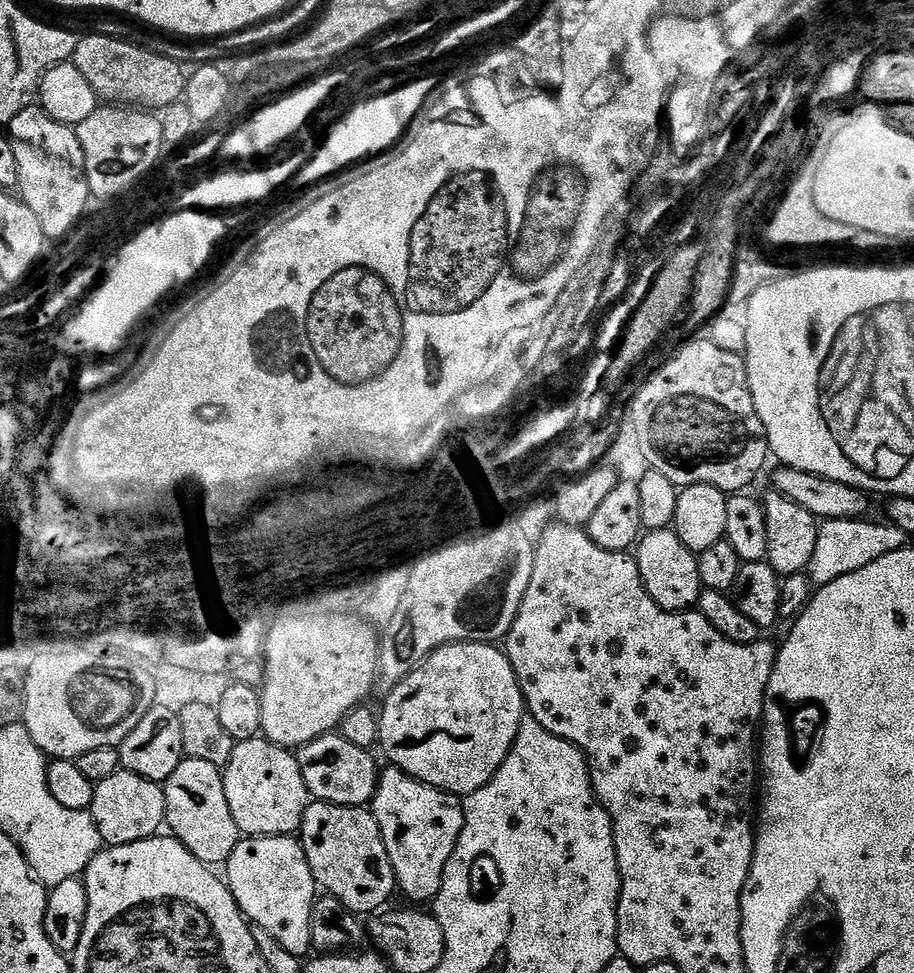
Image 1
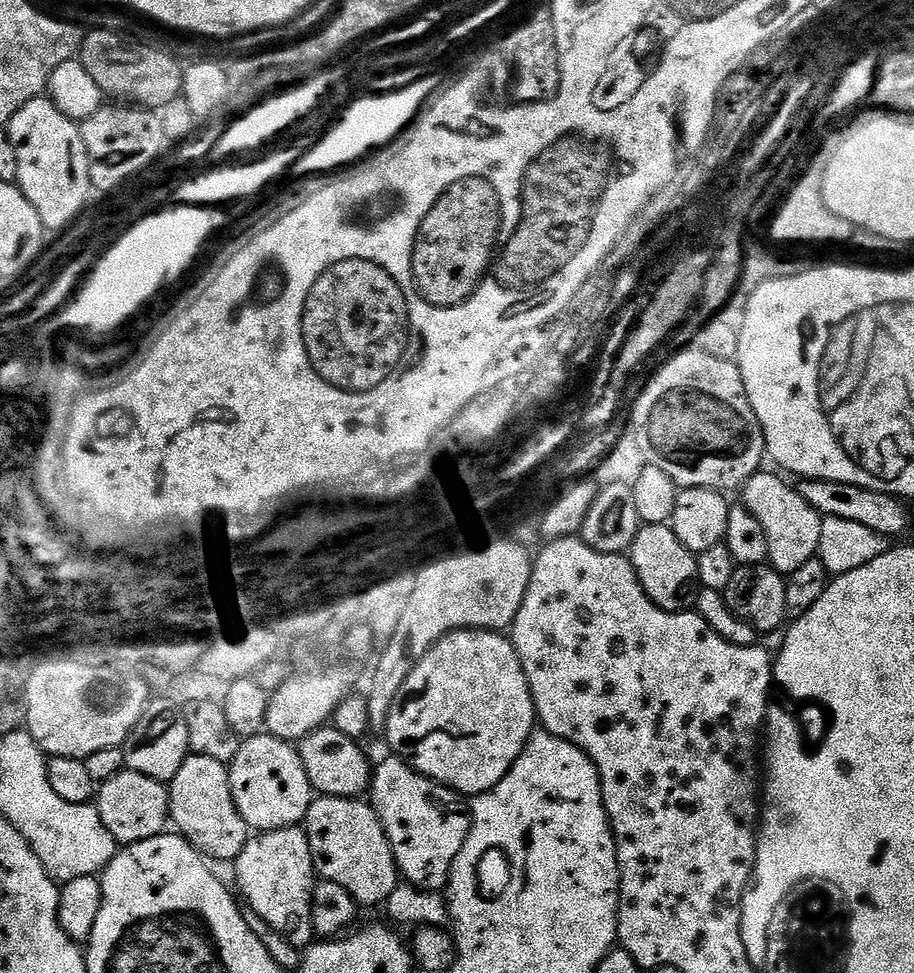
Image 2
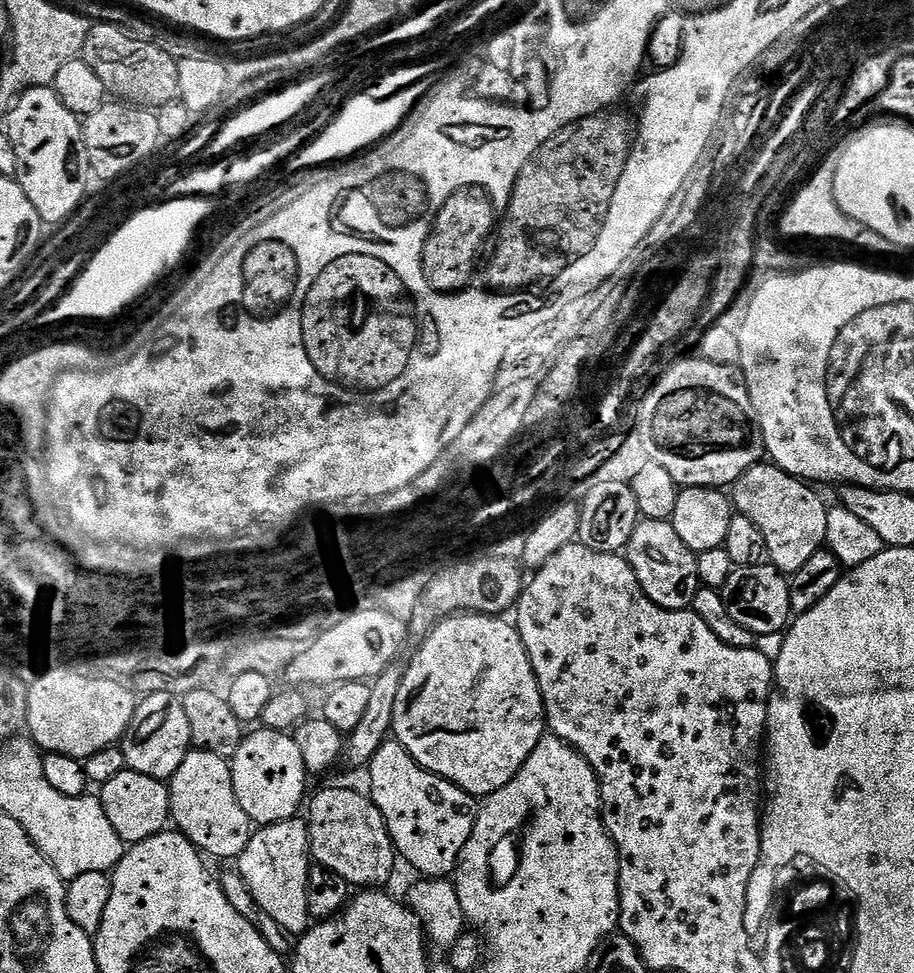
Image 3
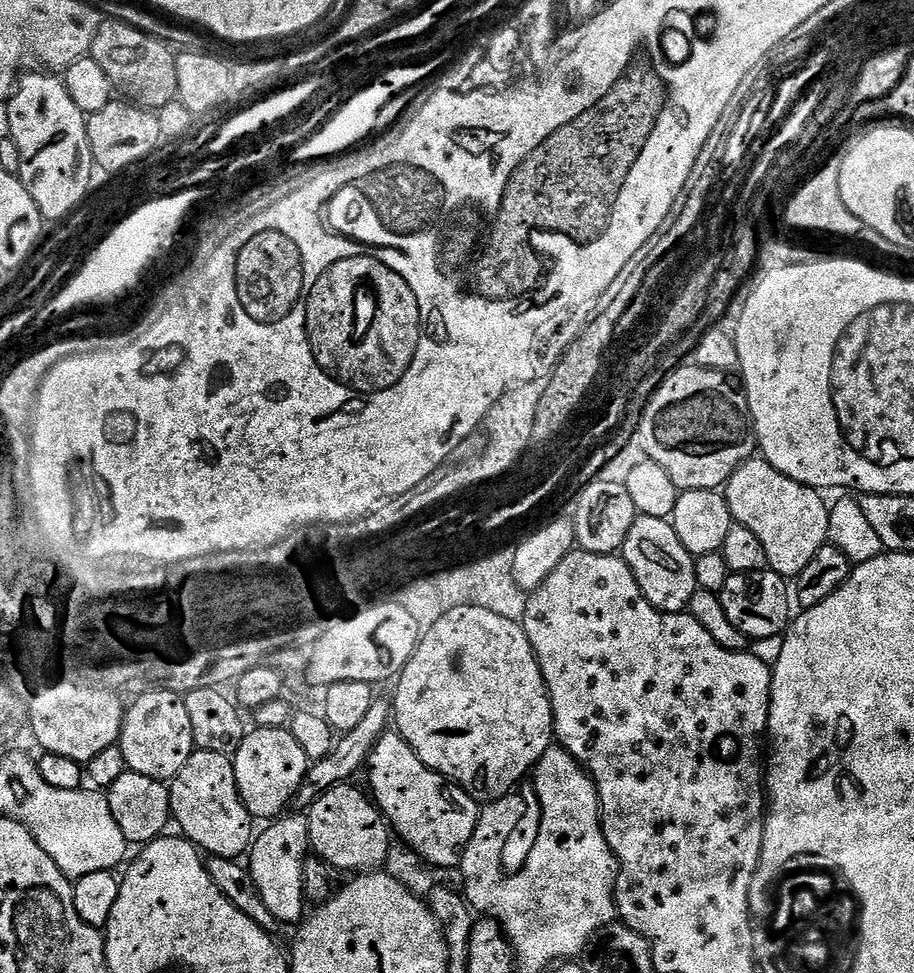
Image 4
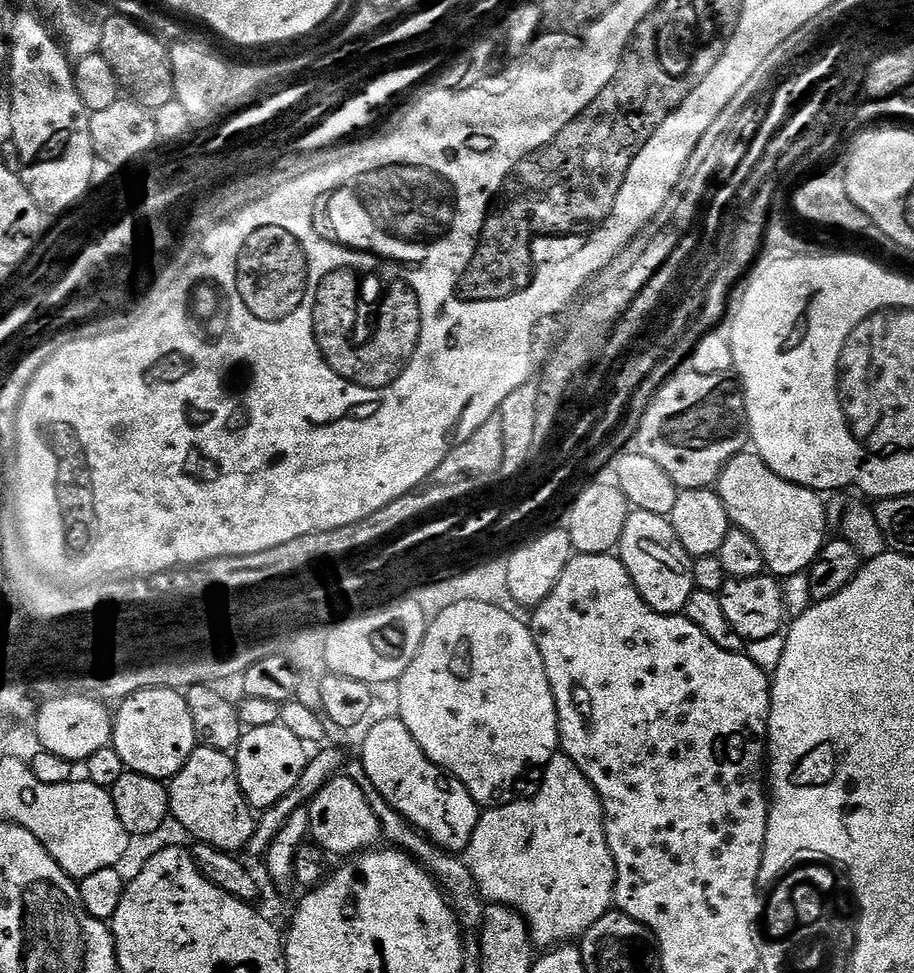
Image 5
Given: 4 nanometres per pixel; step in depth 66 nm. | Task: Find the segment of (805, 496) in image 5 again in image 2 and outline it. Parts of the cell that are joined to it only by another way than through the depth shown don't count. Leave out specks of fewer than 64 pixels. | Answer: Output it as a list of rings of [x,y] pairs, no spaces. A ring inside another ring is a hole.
[[[758,471],[744,483],[742,504],[750,510],[750,514],[754,514],[754,518],[758,518],[762,530],[766,530],[767,563],[777,572],[787,574],[817,559],[818,538],[822,538],[822,517],[814,506],[810,506],[810,502],[806,502],[806,498],[802,498],[799,487],[792,485],[791,488],[783,480],[783,475],[772,472]]]

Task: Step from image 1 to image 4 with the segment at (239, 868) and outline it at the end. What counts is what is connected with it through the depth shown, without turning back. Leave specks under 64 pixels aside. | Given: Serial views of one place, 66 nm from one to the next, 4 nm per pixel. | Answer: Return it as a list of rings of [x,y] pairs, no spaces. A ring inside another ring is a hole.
[[[296,814],[300,816],[281,815],[279,818],[271,821],[267,825],[268,828],[264,833],[257,835],[252,841],[250,855],[246,860],[246,867],[252,873],[252,881],[258,890],[258,894],[262,894],[262,902],[266,902],[266,910],[270,910],[270,914],[274,914],[274,918],[281,925],[293,924],[299,925],[305,919],[306,901],[304,899],[304,862],[310,852],[308,842],[308,817],[304,814]]]

